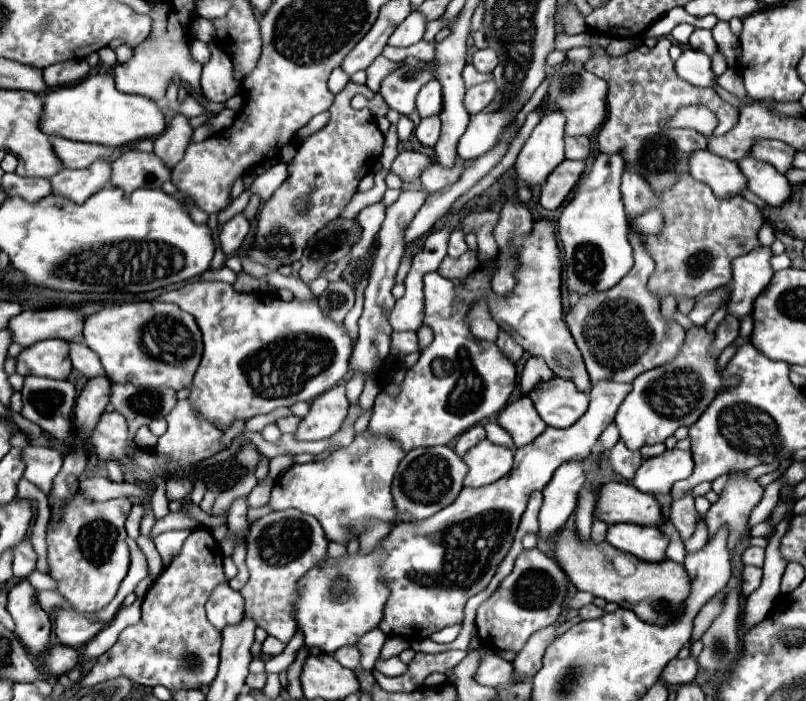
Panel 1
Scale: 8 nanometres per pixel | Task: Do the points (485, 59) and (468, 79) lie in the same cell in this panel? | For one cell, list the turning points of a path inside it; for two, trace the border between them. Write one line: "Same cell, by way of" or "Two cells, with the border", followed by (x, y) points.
Two cells, with the border (469, 61), (476, 67), (476, 70), (479, 70), (481, 73), (492, 74)

